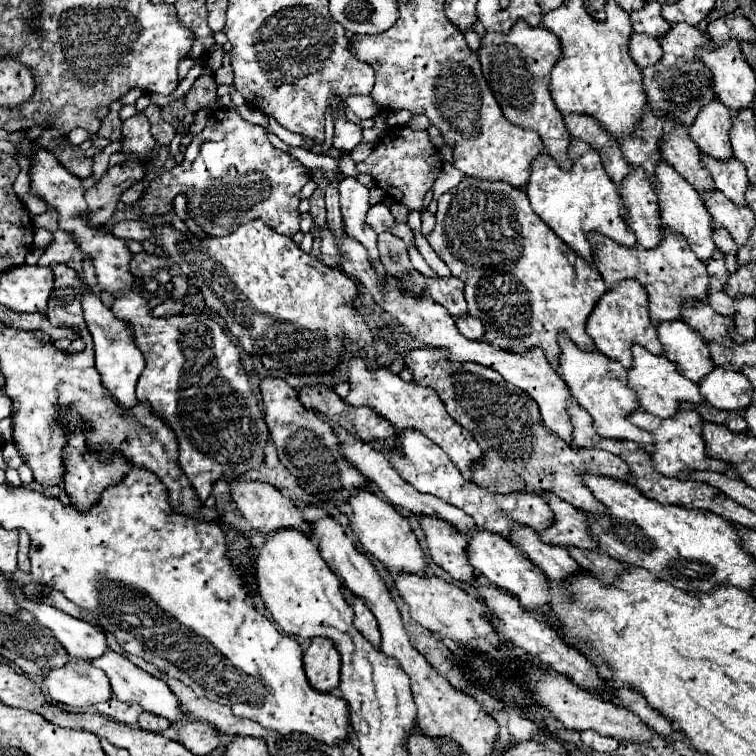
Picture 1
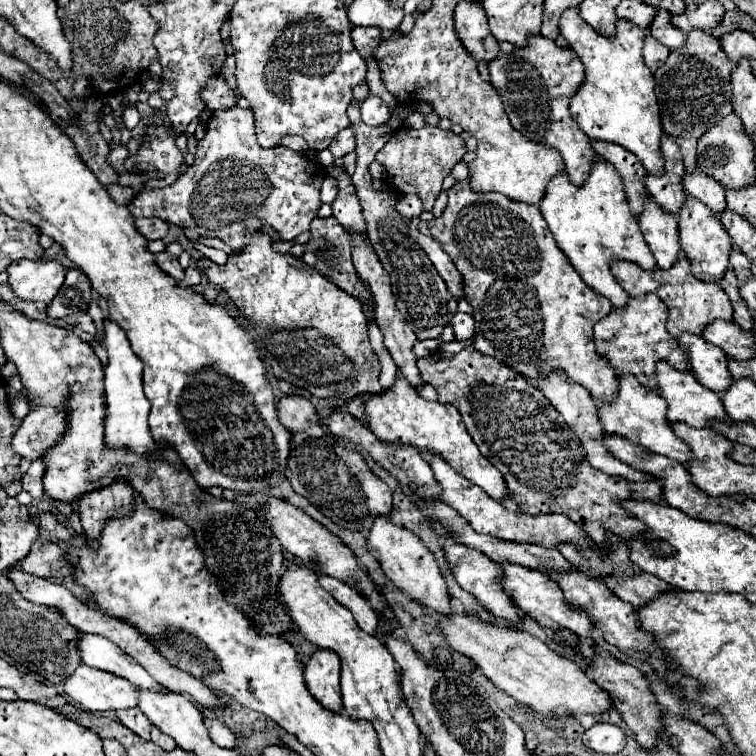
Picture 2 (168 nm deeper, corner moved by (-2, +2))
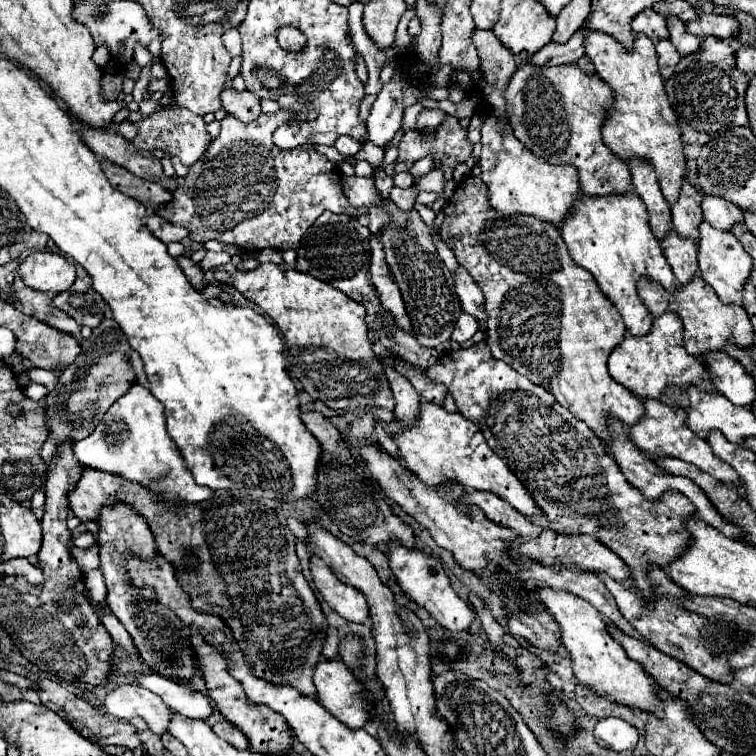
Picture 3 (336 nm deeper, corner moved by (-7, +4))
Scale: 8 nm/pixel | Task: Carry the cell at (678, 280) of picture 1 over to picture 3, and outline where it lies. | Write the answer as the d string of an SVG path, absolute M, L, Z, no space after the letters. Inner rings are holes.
M693 277L689 285L683 289L669 293L663 287L659 287L655 281L641 279L639 281L639 297L643 299L645 307L653 313L653 317L659 317L667 311L673 311L681 317L683 329L685 329L685 351L689 355L705 355L709 351L723 351L727 343L733 343L737 347L749 349L755 345L755 331L747 317L747 311L737 305L723 305L711 285L707 285L701 277Z

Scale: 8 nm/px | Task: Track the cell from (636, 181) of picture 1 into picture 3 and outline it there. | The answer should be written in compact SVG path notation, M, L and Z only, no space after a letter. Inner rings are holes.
M669 233L661 241L661 249L681 285L687 285L687 281L691 281L691 277L699 273L695 241L683 239L677 233Z

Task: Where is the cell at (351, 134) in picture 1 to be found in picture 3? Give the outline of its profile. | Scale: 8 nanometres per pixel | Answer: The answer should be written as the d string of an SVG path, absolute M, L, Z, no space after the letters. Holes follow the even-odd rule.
M341 135L337 141L335 141L335 149L343 155L355 155L359 149L361 149L361 143L347 137L347 135Z

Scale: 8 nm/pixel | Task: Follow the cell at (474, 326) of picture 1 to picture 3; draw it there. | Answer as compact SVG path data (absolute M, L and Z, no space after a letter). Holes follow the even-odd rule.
M461 313L461 317L457 319L457 325L455 325L455 329L453 329L451 339L457 341L457 343L463 343L463 341L471 339L475 333L477 333L475 317L471 317L471 315L467 315L467 313Z

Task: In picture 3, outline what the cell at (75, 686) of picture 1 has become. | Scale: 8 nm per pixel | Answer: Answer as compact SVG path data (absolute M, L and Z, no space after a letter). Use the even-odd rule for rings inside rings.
M117 685L103 703L105 711L121 721L131 721L133 717L143 717L153 733L167 733L171 721L171 709L149 689L141 685Z

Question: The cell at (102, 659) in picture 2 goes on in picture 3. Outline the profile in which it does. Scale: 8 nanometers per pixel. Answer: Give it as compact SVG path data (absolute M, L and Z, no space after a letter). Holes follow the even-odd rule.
M139 673L137 679L141 687L157 693L175 713L181 713L191 719L209 719L209 715L215 711L211 705L211 699L205 697L201 691L189 689L181 683L169 681L155 673L153 675Z

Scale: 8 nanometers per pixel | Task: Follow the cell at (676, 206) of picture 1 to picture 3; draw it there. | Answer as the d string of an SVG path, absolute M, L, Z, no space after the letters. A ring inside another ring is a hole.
M705 221L699 227L701 239L699 239L699 271L701 279L709 283L717 297L727 303L727 305L743 305L743 285L747 283L751 269L753 269L753 259L745 253L745 249L739 245L733 233L727 231L717 231Z

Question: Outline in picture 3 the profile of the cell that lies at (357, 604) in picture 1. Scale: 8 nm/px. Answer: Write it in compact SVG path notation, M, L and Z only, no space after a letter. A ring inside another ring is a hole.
M311 555L309 569L319 595L335 613L339 613L343 619L353 623L365 621L365 617L369 615L369 607L363 593L339 581L335 573L331 571L331 567L317 555Z

